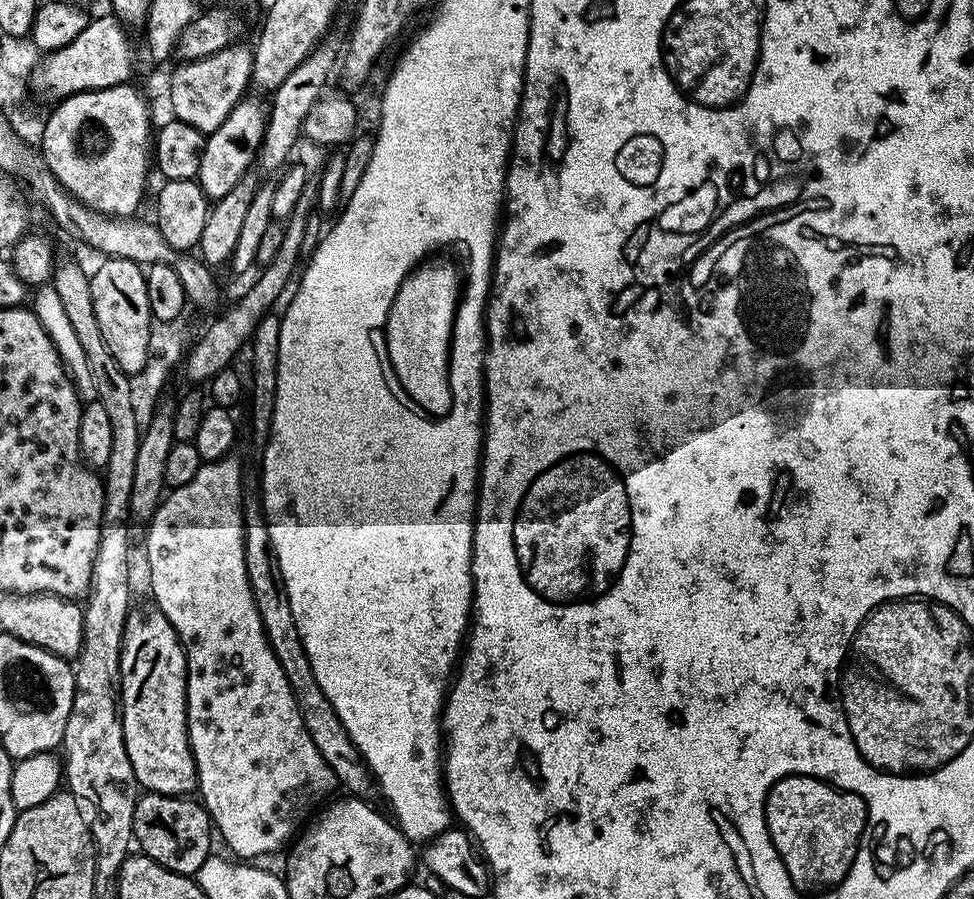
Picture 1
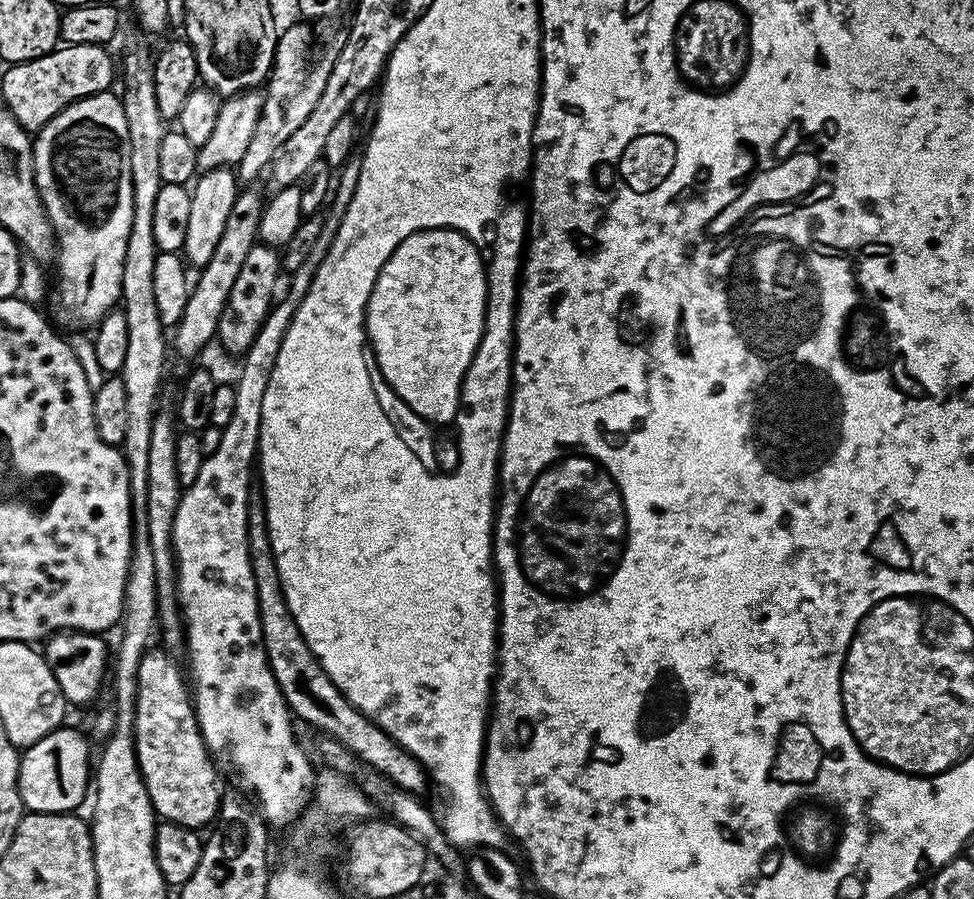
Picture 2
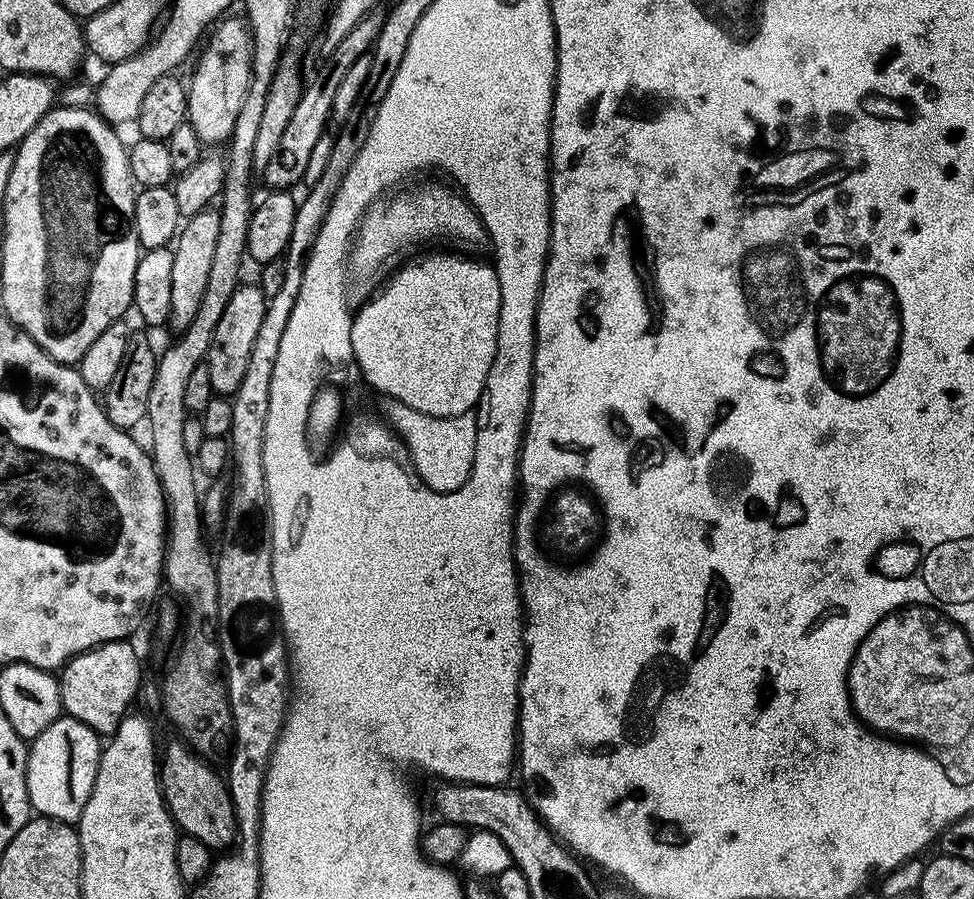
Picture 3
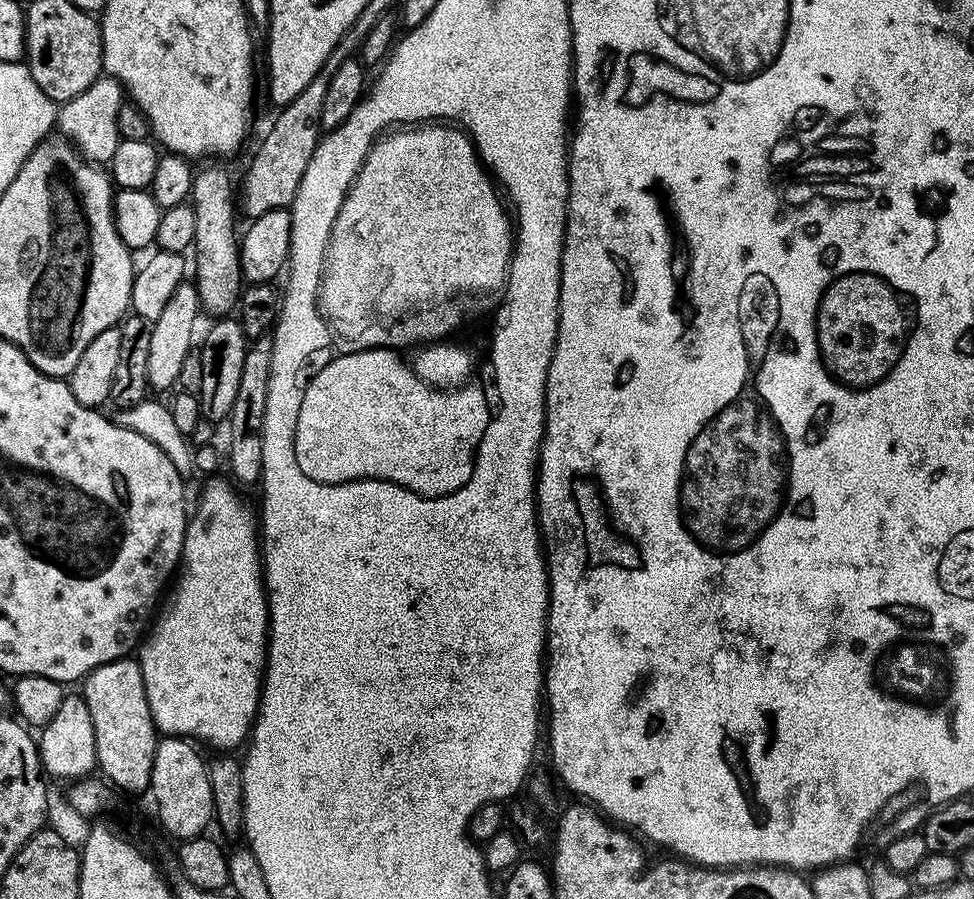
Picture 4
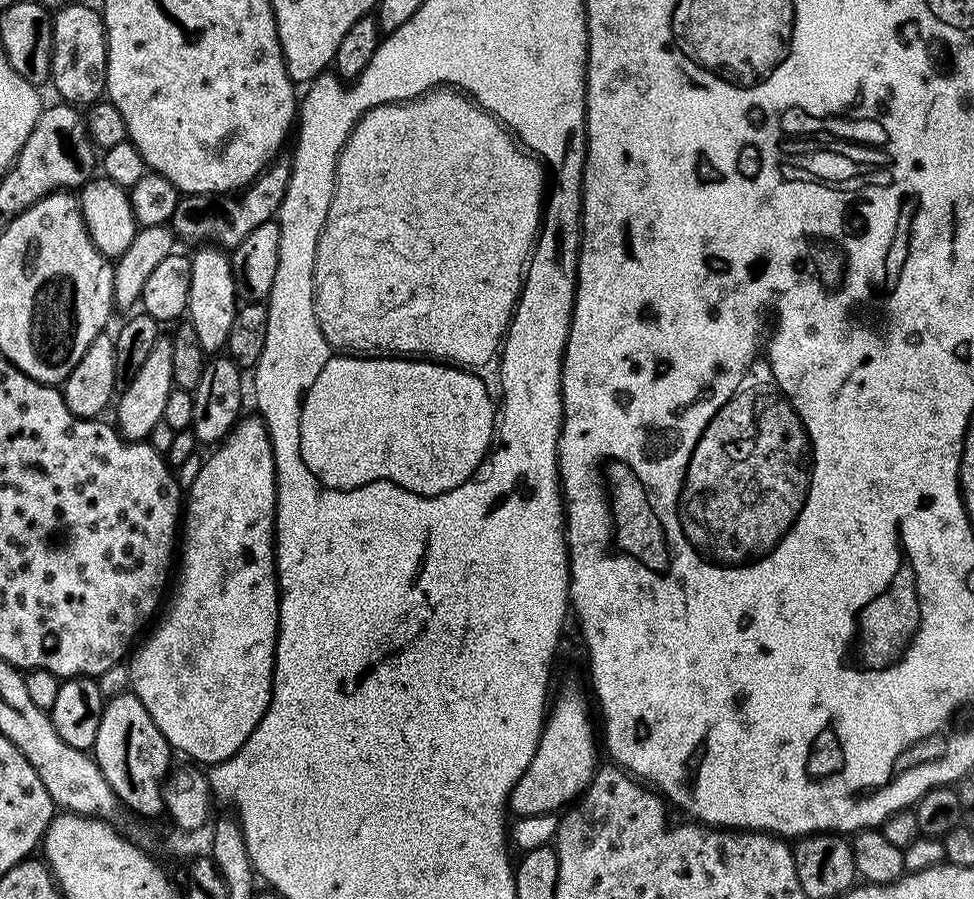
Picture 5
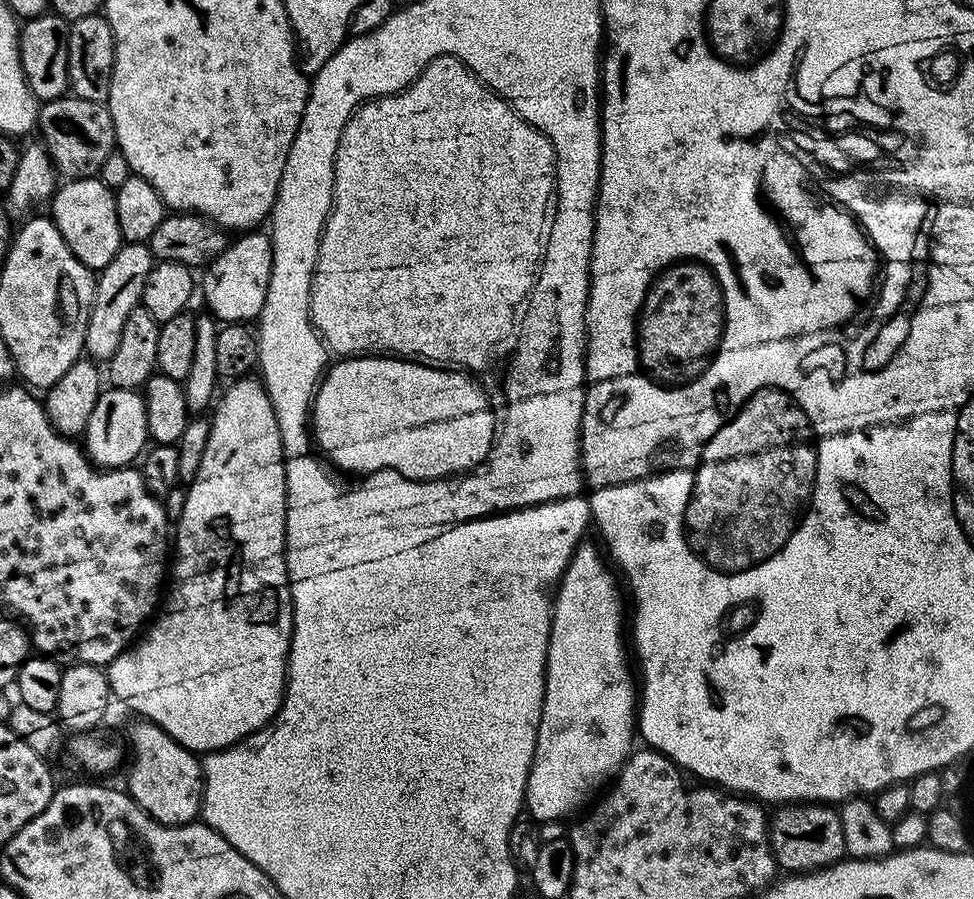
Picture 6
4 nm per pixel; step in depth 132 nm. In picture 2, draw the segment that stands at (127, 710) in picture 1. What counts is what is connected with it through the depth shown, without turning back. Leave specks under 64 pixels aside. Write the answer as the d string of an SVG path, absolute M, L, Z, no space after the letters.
M159 651L145 652L138 666L136 757L140 773L150 794L152 809L161 821L204 830L220 814L222 791L216 777L218 764L200 733L185 673L184 676L180 673L179 666L168 657L171 655L167 651Z

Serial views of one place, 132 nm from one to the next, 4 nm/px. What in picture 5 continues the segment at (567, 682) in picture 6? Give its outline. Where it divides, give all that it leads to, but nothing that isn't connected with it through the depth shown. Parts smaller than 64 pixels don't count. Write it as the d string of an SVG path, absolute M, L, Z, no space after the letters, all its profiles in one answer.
M568 688L555 700L556 697L551 701L538 750L508 795L506 808L511 815L513 812L513 817L559 813L565 806L583 796L588 783L592 781L592 775L596 773L598 732L597 729L596 732L592 729L592 720L588 717L589 697L587 700L578 689Z

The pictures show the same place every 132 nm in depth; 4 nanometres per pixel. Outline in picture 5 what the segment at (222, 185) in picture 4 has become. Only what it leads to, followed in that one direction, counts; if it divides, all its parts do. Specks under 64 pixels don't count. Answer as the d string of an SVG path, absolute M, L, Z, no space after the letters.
M200 246L191 253L190 298L188 299L187 323L194 326L198 342L202 342L205 354L220 354L228 347L230 326L238 307L238 293L232 261L227 251L216 246Z

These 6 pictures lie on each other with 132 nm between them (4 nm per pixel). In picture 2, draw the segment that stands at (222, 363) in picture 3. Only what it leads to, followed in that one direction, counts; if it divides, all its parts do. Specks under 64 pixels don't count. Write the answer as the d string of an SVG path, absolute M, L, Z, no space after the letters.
M257 242L250 250L250 254L246 254L246 259L242 262L242 271L234 281L234 290L230 290L230 298L222 310L222 318L218 318L215 339L218 344L220 340L221 346L230 355L236 358L243 357L250 342L254 342L262 322L272 309L274 297L277 295L276 279L279 276L282 276L281 253L268 244Z

